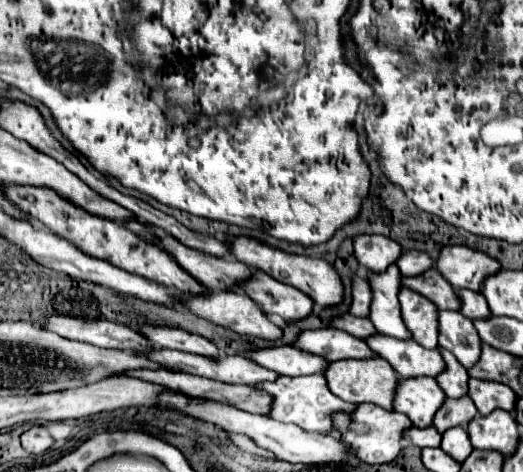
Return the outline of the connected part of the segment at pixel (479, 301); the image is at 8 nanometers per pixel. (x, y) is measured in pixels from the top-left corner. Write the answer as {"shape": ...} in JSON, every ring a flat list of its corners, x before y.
{"shape":[[458,290,458,296,462,296,462,308,460,314,464,314,470,320,476,318,488,318,490,308,486,304,486,298,480,292,470,292,470,290]]}

